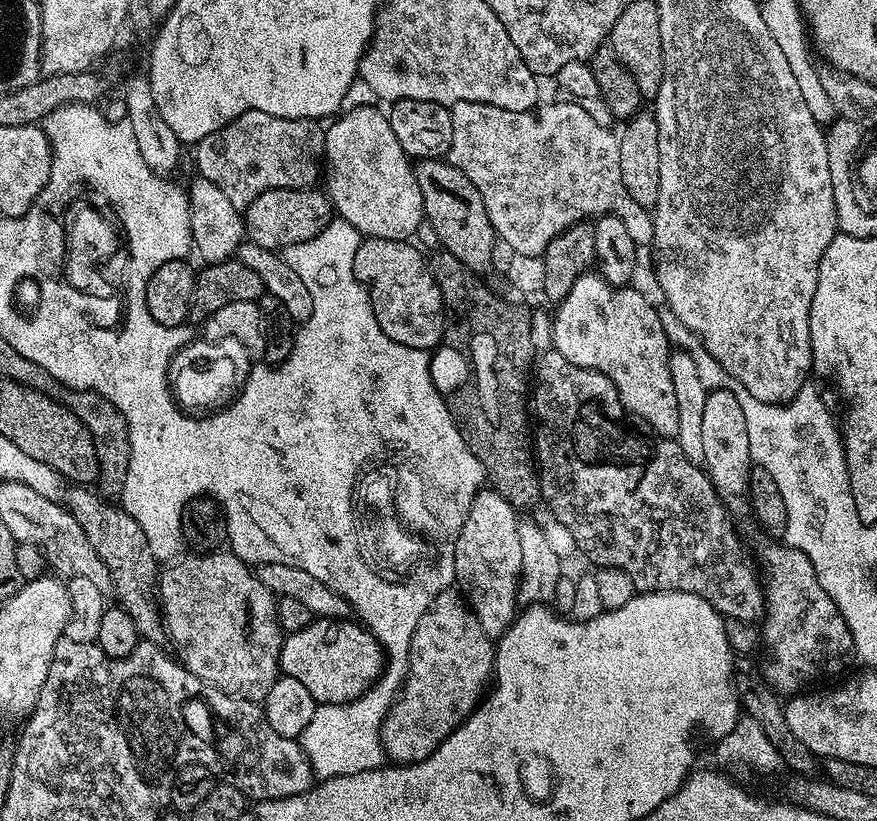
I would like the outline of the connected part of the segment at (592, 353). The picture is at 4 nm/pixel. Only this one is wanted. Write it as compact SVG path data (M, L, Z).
M585 274L577 278L574 286L570 286L570 294L566 294L555 308L551 344L554 351L562 354L566 362L574 362L574 366L593 368L606 374L606 378L614 382L625 408L637 421L645 420L640 422L647 425L657 436L675 437L678 430L678 398L674 398L674 381L670 378L668 365L668 332L660 321L658 308L655 308L636 286L615 288L598 274Z

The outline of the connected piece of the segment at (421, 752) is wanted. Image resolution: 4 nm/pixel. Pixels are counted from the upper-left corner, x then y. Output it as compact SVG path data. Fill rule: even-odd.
M455 587L447 588L420 616L414 630L408 655L408 676L400 689L396 702L388 712L388 717L380 727L380 741L384 755L393 765L417 764L422 762L443 740L475 710L476 705L484 699L493 679L496 666L496 650L493 637L482 630L478 618L472 613L472 607Z

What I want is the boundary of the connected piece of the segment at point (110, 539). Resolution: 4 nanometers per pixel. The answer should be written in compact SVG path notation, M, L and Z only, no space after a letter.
M72 486L69 489L69 492L68 489L66 492L66 507L74 514L74 518L78 518L78 526L82 526L86 538L90 538L90 546L94 546L98 558L106 562L106 570L110 570L112 579L112 592L120 599L117 600L119 607L124 608L126 614L130 614L130 618L134 618L134 626L138 626L141 637L147 643L163 645L166 640L166 629L158 599L158 562L150 550L150 542L146 542L146 534L142 534L142 526L138 526L138 522L134 522L134 518L130 518L128 511L119 503L102 498L99 491L88 486Z

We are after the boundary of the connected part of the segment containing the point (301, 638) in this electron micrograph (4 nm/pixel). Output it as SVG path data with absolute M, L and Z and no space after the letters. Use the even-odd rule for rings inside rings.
M313 619L306 630L285 635L280 651L280 671L290 678L298 678L317 704L348 704L357 700L380 678L386 667L384 649L372 637L363 623L351 624L351 619Z

